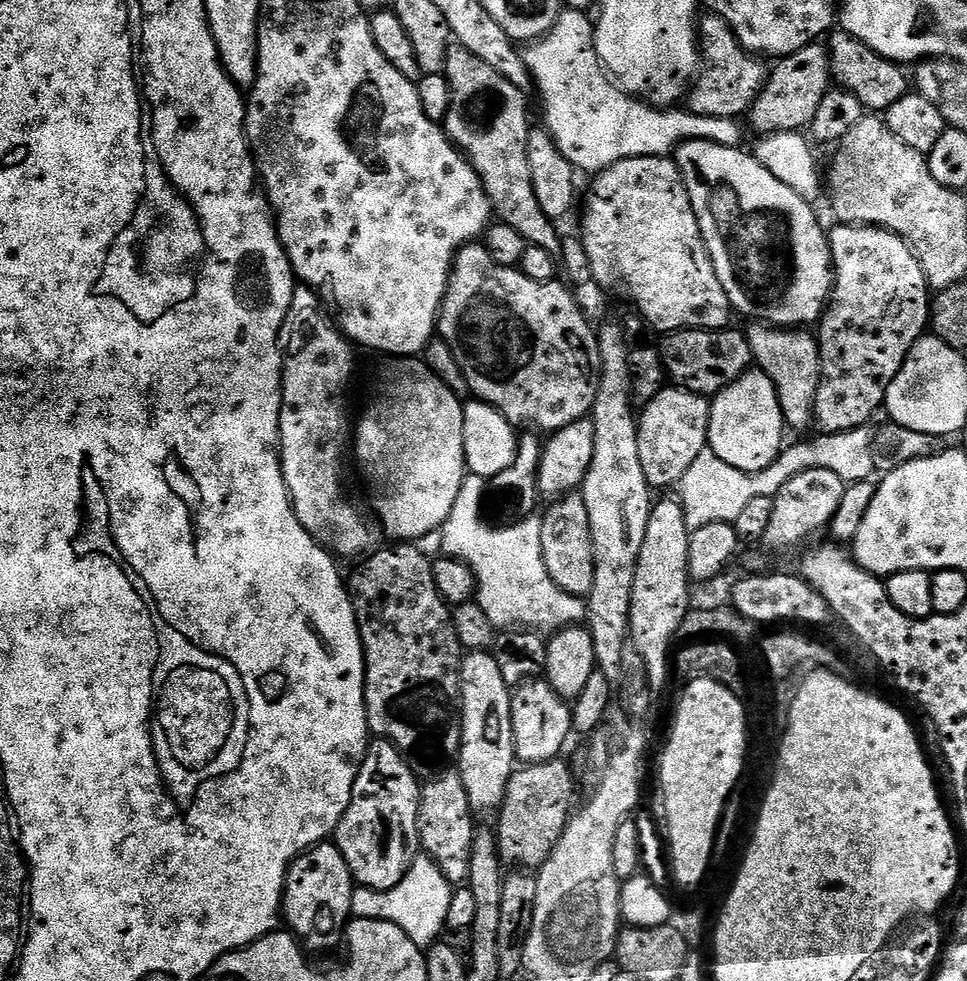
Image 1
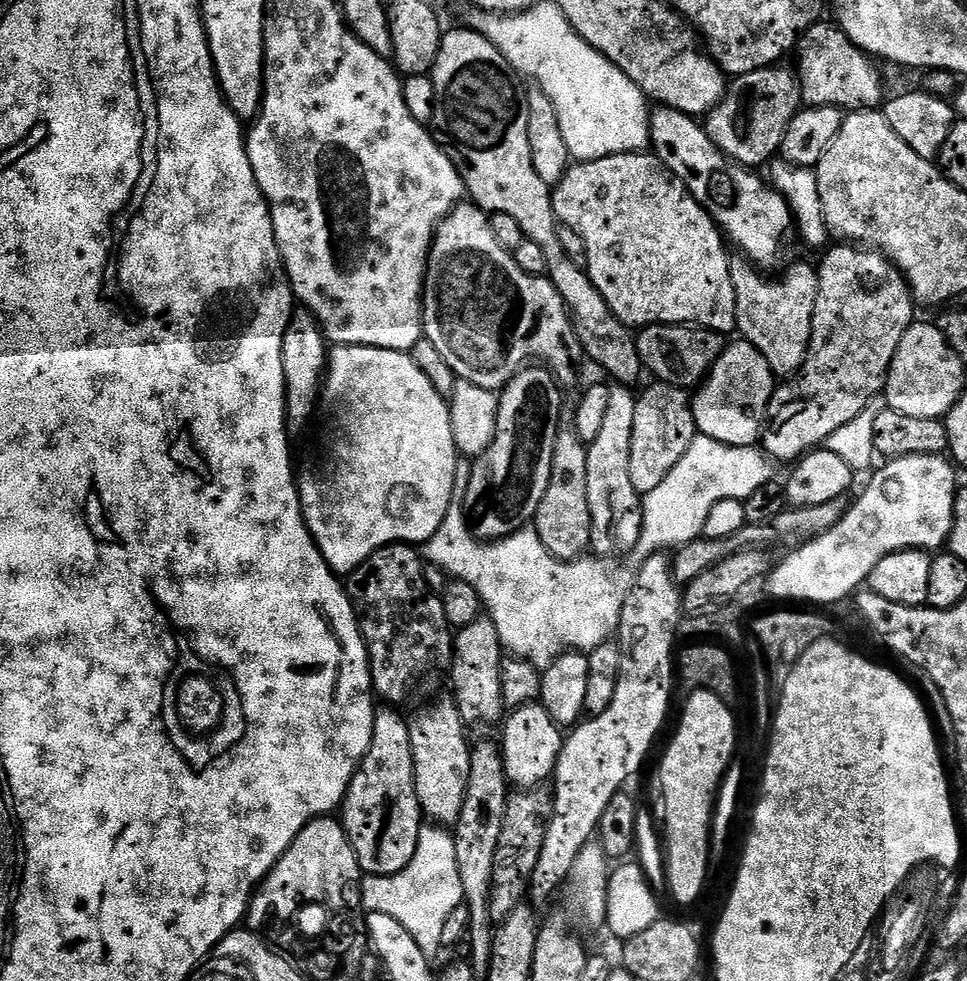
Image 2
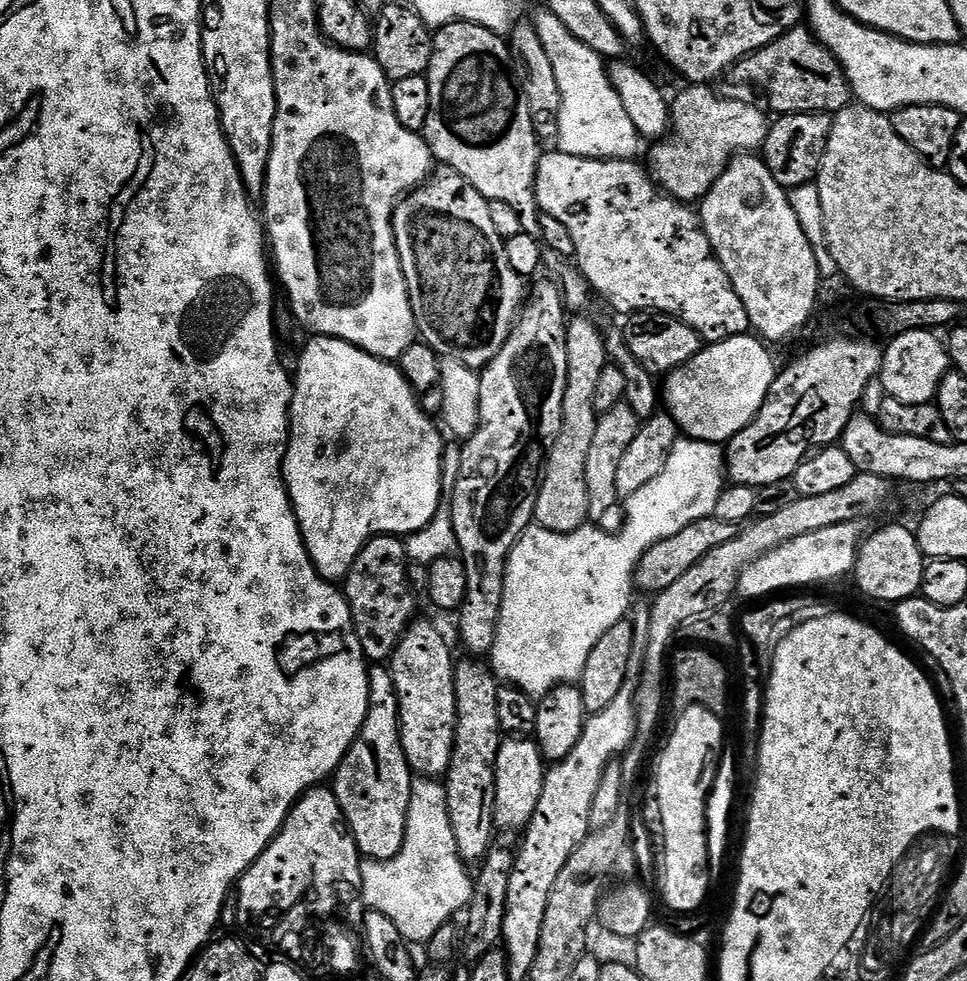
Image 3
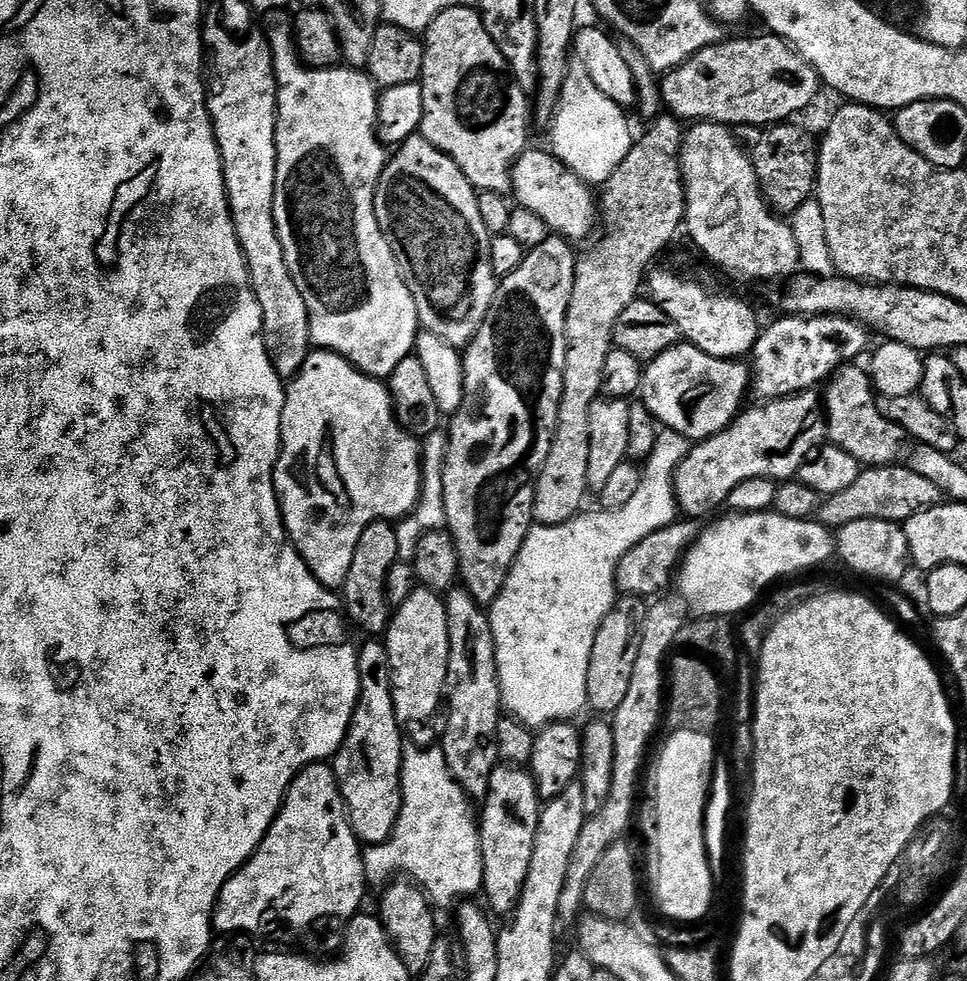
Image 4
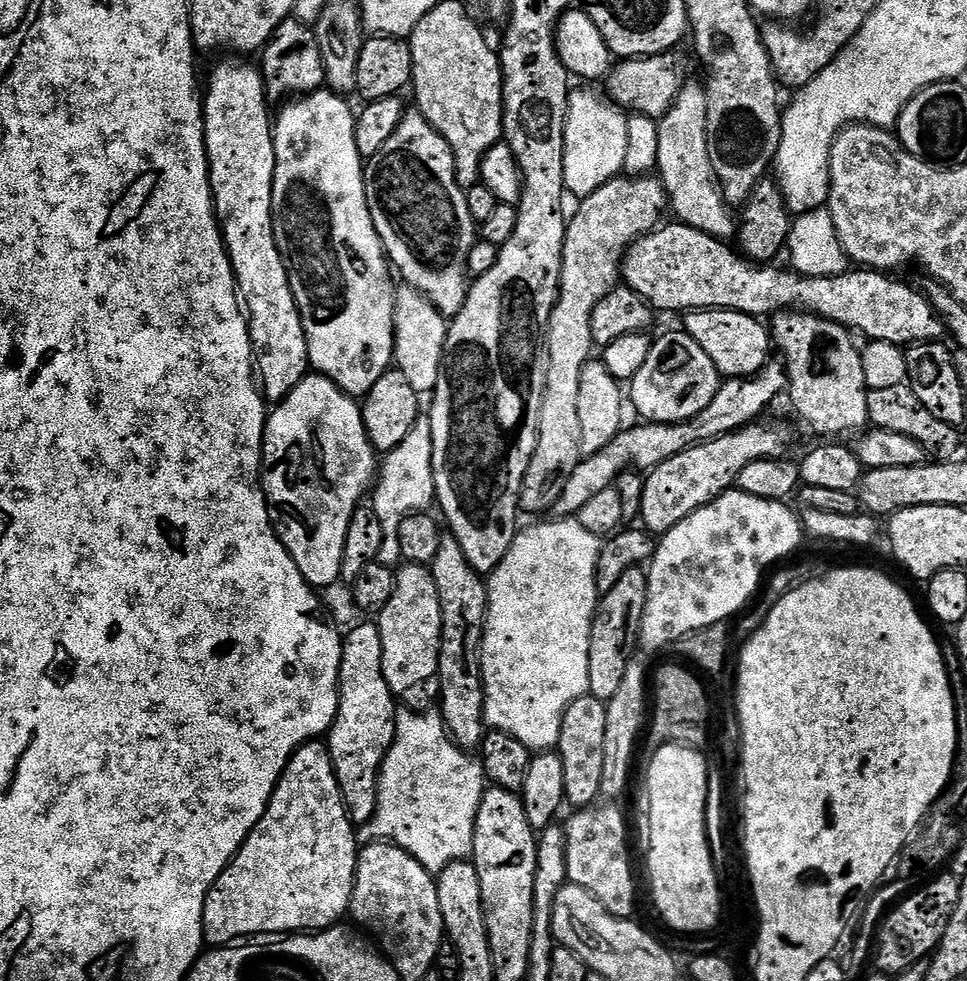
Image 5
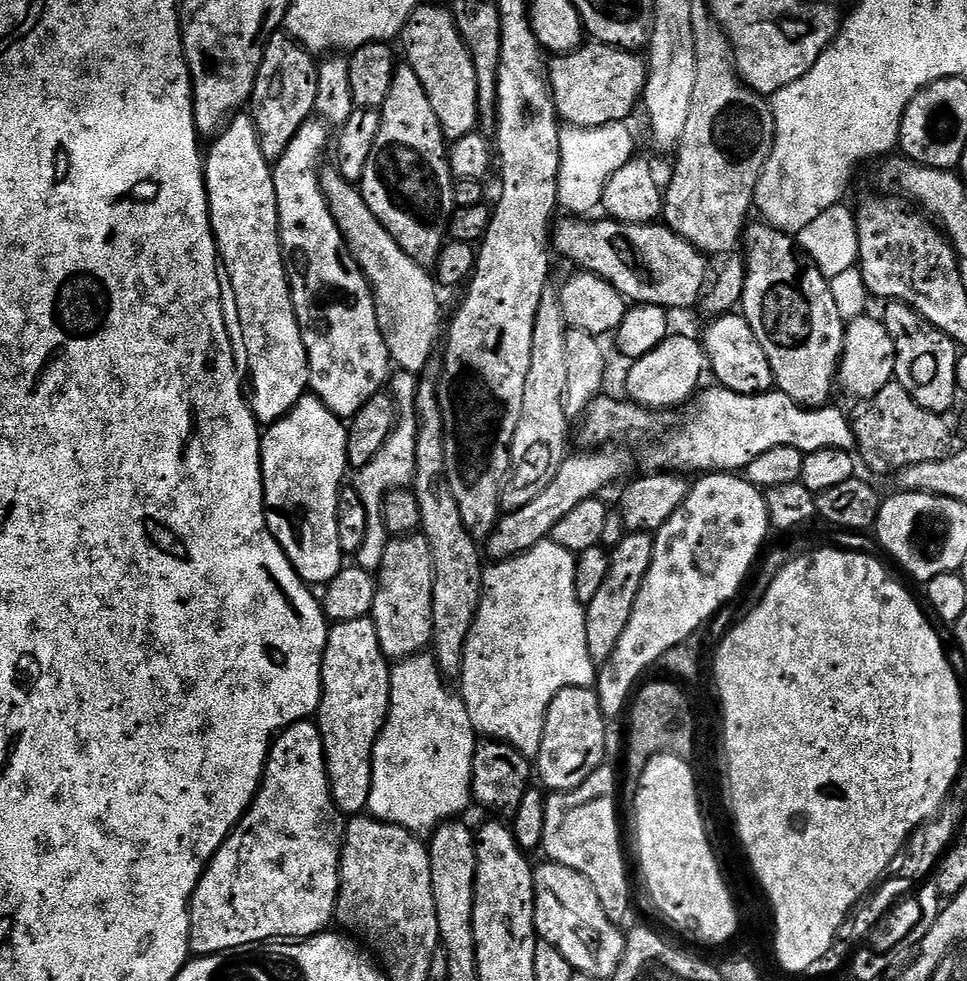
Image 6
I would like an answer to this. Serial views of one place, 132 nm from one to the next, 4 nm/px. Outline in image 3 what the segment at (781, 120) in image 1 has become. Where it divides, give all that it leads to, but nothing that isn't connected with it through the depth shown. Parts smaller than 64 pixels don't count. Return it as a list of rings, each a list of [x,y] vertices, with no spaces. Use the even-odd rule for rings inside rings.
[[[693,84],[684,86],[676,97],[671,97],[670,131],[659,142],[651,145],[652,153],[648,156],[648,164],[646,163],[646,171],[651,176],[653,184],[661,192],[681,202],[703,200],[734,157],[755,153],[763,149],[766,142],[770,120],[769,117],[764,117],[763,107],[755,108],[744,100],[731,100],[728,96],[719,96],[718,93],[711,92],[712,90],[707,84]]]

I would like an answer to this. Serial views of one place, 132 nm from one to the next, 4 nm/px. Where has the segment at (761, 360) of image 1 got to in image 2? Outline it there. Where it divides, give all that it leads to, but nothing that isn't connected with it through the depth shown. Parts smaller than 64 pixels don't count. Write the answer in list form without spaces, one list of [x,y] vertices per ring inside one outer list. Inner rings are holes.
[[[743,263],[732,264],[739,335],[764,355],[773,376],[795,377],[804,366],[808,343],[812,340],[814,302],[818,298],[816,268],[808,264],[792,264],[785,270],[781,280],[767,280],[766,277],[759,276],[764,274],[757,271],[751,263]]]

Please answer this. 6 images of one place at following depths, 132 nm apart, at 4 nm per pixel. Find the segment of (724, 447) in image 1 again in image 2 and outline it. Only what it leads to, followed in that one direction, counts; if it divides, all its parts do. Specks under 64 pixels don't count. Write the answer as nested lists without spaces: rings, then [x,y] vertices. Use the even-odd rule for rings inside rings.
[[[743,338],[737,341],[737,344],[729,343],[725,347],[708,371],[704,383],[699,385],[695,393],[697,396],[691,397],[692,413],[699,435],[709,436],[730,446],[750,448],[761,439],[768,403],[772,401],[778,380],[773,376],[764,355],[754,345]]]

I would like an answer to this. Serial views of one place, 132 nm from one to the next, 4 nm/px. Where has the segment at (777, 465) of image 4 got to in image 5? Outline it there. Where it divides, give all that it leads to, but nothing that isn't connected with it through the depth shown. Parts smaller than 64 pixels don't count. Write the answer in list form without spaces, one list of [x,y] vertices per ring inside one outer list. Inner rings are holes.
[[[753,422],[730,436],[719,436],[682,450],[682,454],[674,454],[674,458],[662,462],[644,476],[639,518],[643,531],[656,538],[663,536],[671,528],[678,526],[682,518],[694,514],[694,510],[714,502],[714,498],[729,491],[735,485],[738,474],[742,474],[743,468],[750,466],[750,462],[787,457],[791,444],[790,429],[767,428],[764,422]]]

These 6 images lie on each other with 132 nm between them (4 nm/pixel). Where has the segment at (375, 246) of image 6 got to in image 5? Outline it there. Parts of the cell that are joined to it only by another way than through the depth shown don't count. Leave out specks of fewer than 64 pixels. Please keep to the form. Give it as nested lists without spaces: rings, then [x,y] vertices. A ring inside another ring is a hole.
[[[400,286],[396,290],[394,326],[396,327],[395,367],[410,381],[410,386],[421,394],[436,390],[444,357],[444,343],[448,337],[449,321],[416,288]]]

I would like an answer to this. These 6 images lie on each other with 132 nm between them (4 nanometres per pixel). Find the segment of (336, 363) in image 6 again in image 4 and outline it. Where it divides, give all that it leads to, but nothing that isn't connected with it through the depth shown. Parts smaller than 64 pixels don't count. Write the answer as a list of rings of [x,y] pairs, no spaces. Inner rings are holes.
[[[275,8],[263,13],[262,31],[272,47],[272,65],[276,71],[276,189],[274,190],[274,222],[276,233],[282,242],[282,254],[286,258],[286,266],[290,270],[290,278],[294,278],[294,286],[298,286],[298,294],[302,294],[302,302],[306,302],[306,314],[310,322],[310,338],[317,349],[326,352],[337,352],[346,358],[360,372],[368,376],[386,378],[402,362],[402,358],[413,355],[416,337],[420,328],[420,319],[414,306],[414,298],[406,286],[400,273],[398,262],[378,226],[378,218],[374,210],[376,187],[380,175],[390,156],[385,145],[376,137],[376,97],[378,89],[368,77],[367,71],[347,66],[335,68],[309,68],[296,54],[296,43],[292,40],[292,16],[283,8]]]

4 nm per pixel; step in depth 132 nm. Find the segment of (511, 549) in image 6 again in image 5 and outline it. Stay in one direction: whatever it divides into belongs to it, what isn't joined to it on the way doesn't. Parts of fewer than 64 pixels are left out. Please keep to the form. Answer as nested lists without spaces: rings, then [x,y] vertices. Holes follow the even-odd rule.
[[[770,362],[757,376],[751,378],[728,378],[723,381],[714,394],[714,402],[702,410],[693,420],[683,420],[677,424],[637,423],[637,428],[625,427],[598,454],[584,456],[580,464],[566,478],[566,486],[558,498],[554,512],[560,518],[572,518],[590,498],[595,498],[600,491],[613,487],[623,472],[633,468],[651,470],[662,462],[674,458],[674,454],[682,454],[682,450],[693,448],[695,444],[704,444],[719,436],[730,436],[739,428],[747,428],[749,424],[759,421],[760,416],[779,396],[785,395],[788,387],[788,374],[780,362]]]

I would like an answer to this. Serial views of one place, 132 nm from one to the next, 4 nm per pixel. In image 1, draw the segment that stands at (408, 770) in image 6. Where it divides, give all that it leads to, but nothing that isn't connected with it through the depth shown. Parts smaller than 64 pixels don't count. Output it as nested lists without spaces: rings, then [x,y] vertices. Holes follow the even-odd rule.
[[[417,855],[410,870],[394,886],[385,892],[376,892],[373,888],[357,887],[352,894],[351,915],[358,920],[385,920],[394,922],[408,935],[410,942],[421,950],[427,950],[441,939],[440,931],[445,931],[448,919],[446,910],[450,910],[450,898],[454,885],[445,878],[442,870],[429,856]]]

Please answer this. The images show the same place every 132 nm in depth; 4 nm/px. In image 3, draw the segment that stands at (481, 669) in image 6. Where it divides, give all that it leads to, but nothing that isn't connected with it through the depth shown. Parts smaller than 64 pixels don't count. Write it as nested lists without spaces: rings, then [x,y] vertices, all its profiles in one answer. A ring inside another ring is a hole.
[[[677,438],[671,452],[668,453],[668,457],[666,458],[666,466],[662,466],[662,474],[658,474],[658,478],[652,479],[651,482],[646,482],[646,486],[642,486],[642,490],[638,490],[638,494],[627,497],[626,503],[623,505],[623,508],[625,507],[625,520],[624,529],[621,532],[616,532],[613,536],[607,536],[600,529],[603,527],[585,526],[565,534],[563,532],[551,532],[539,526],[528,527],[521,534],[519,542],[512,547],[512,552],[508,556],[508,565],[504,571],[504,597],[502,598],[502,606],[500,607],[500,621],[498,622],[498,630],[494,638],[494,646],[490,653],[490,667],[493,673],[501,681],[516,685],[517,688],[522,689],[525,694],[533,698],[550,694],[550,690],[559,688],[562,684],[576,684],[580,679],[582,670],[586,666],[586,658],[590,658],[590,650],[594,650],[594,646],[598,643],[598,638],[602,638],[602,634],[606,634],[606,630],[610,630],[610,626],[618,626],[618,622],[629,615],[630,609],[634,604],[632,592],[634,593],[636,567],[642,558],[642,554],[646,554],[646,550],[650,550],[650,546],[654,546],[666,538],[674,538],[674,534],[678,534],[678,530],[686,530],[686,526],[690,526],[702,518],[713,515],[718,506],[718,498],[725,487],[725,449],[721,445],[711,444],[705,440]]]

